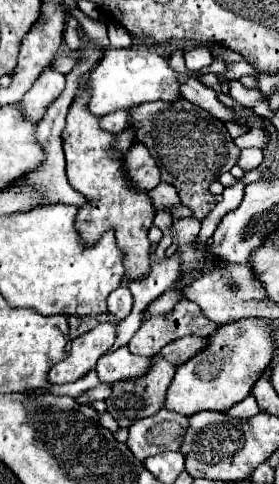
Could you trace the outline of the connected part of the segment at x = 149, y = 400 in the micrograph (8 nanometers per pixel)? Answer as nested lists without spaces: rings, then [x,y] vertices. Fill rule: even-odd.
[[[158,356],[158,360],[152,364],[152,368],[148,370],[148,374],[144,374],[140,380],[120,380],[112,384],[112,394],[106,398],[106,410],[108,414],[120,424],[120,428],[128,428],[132,426],[134,420],[146,418],[156,414],[156,410],[160,410],[166,402],[166,388],[170,386],[174,374],[176,374],[176,364],[164,360]]]

